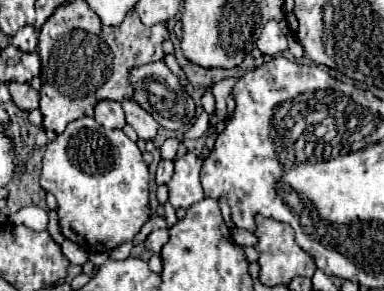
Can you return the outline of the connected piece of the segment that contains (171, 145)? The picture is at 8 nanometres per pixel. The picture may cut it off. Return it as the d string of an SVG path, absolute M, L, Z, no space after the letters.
M167 139L167 141L163 143L163 147L159 149L159 151L161 151L161 159L169 159L169 161L173 161L175 155L177 155L177 145L179 145L177 139Z

